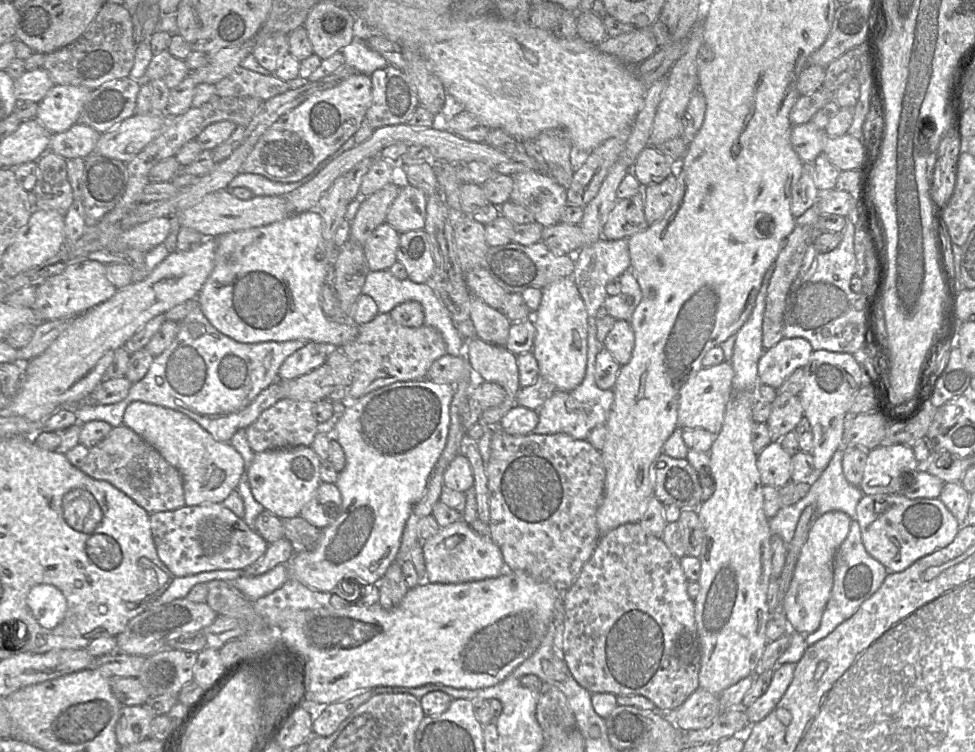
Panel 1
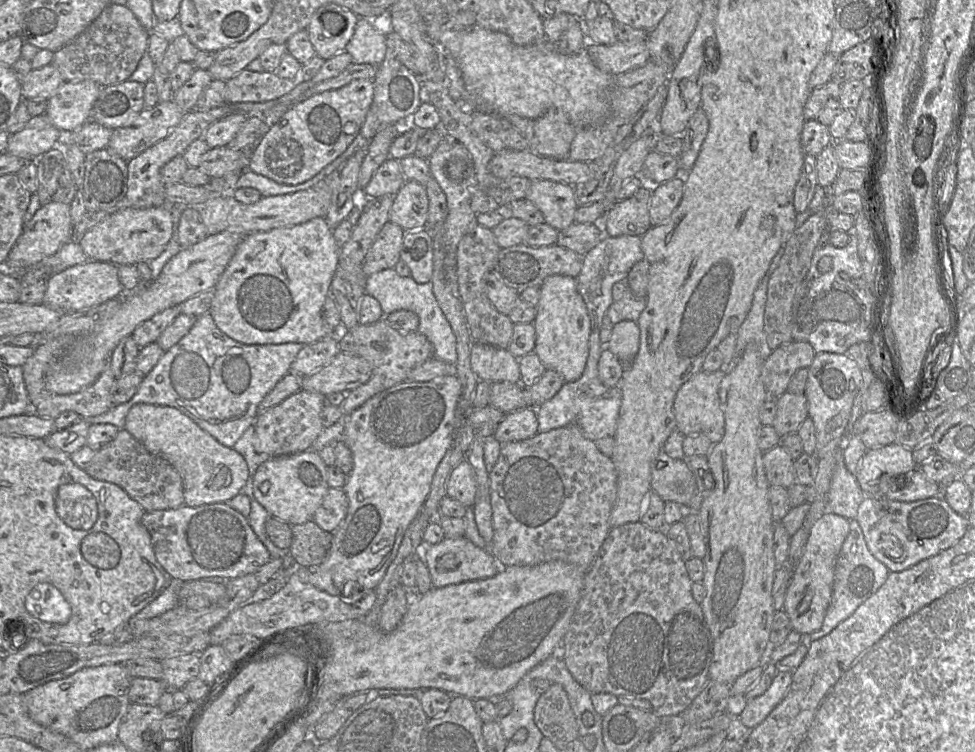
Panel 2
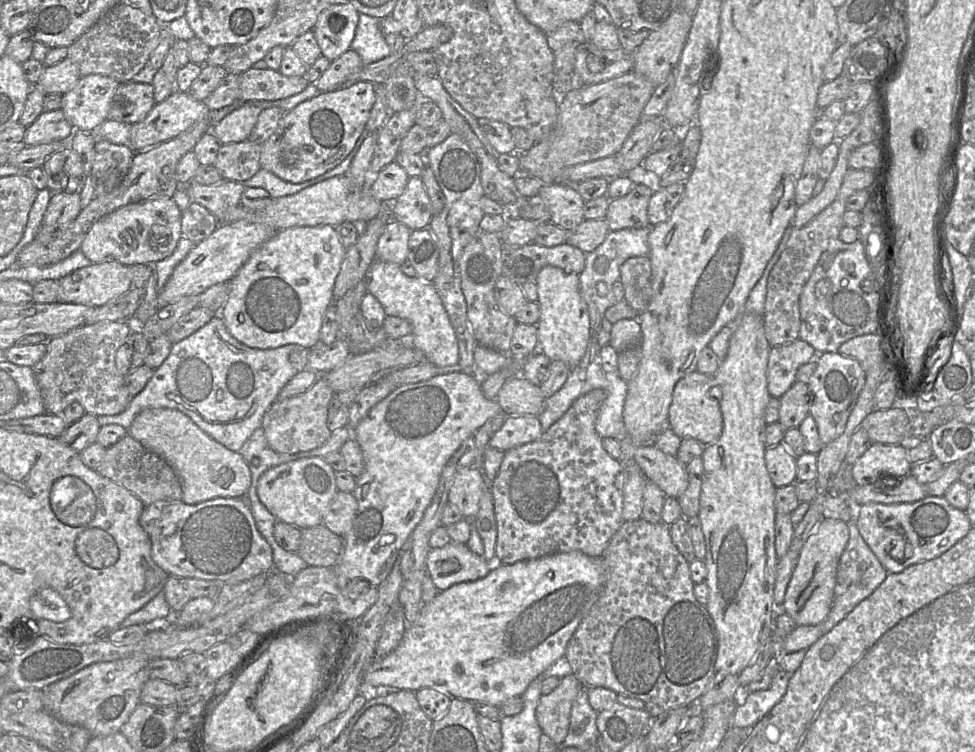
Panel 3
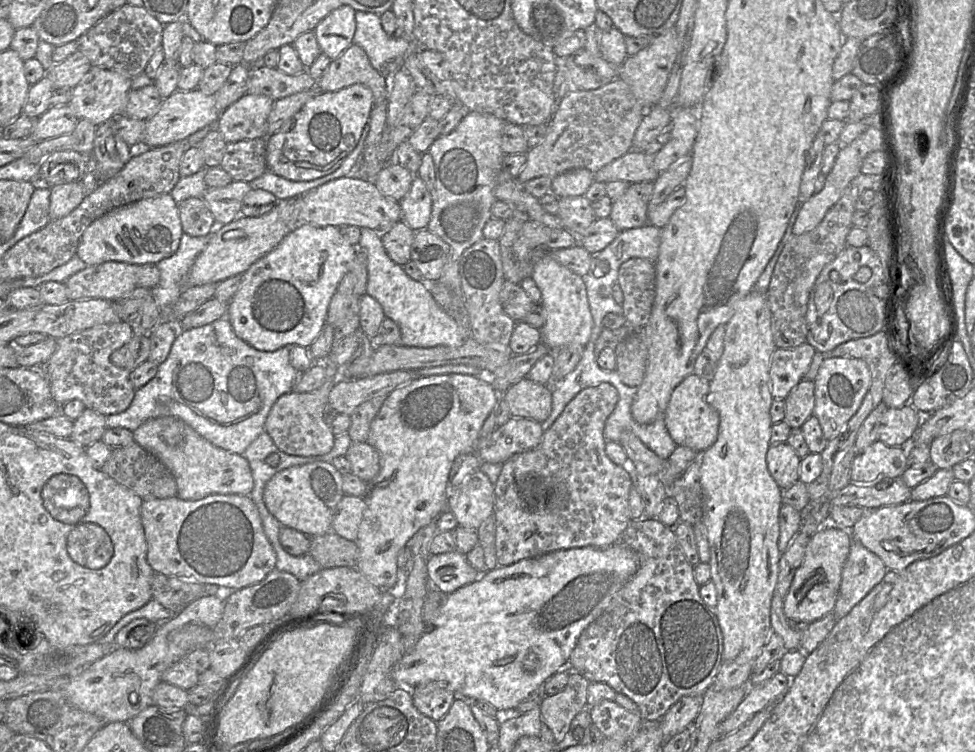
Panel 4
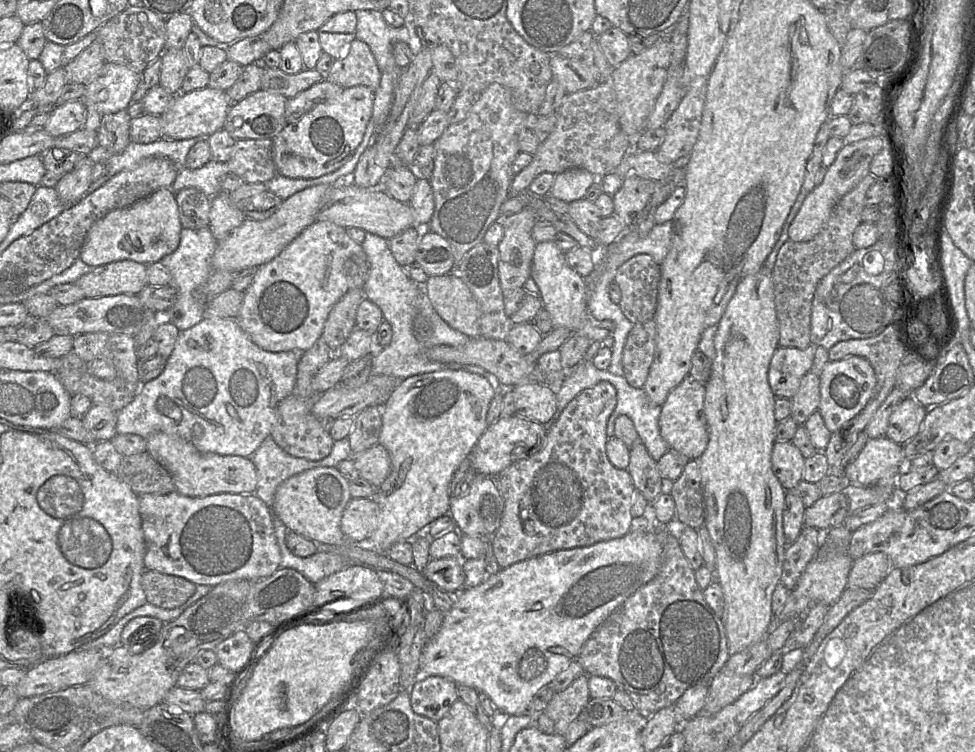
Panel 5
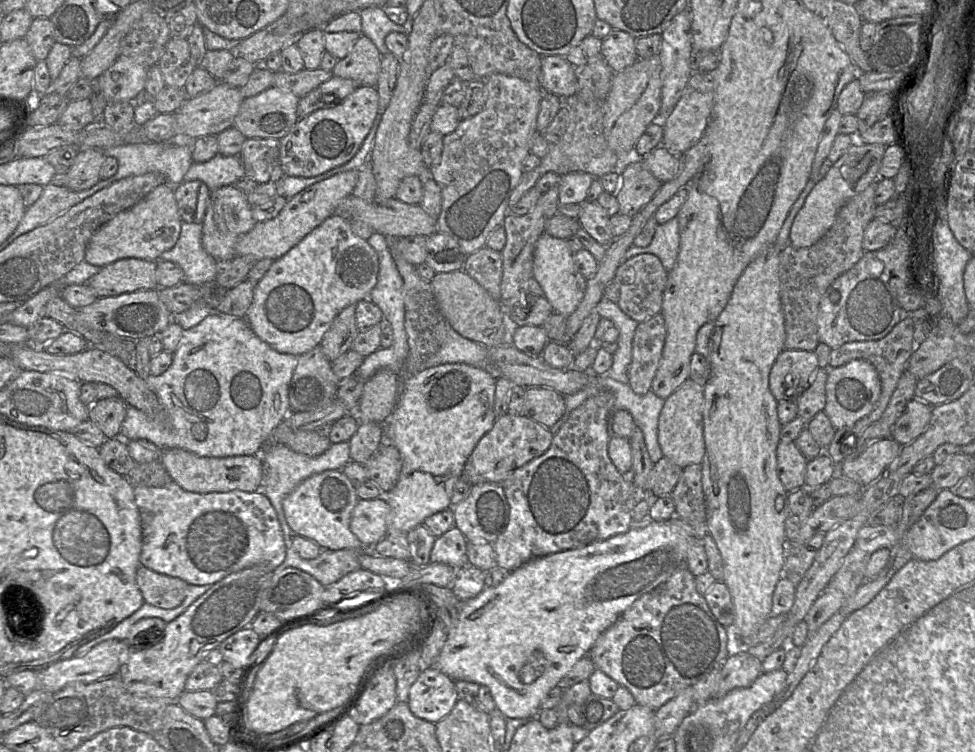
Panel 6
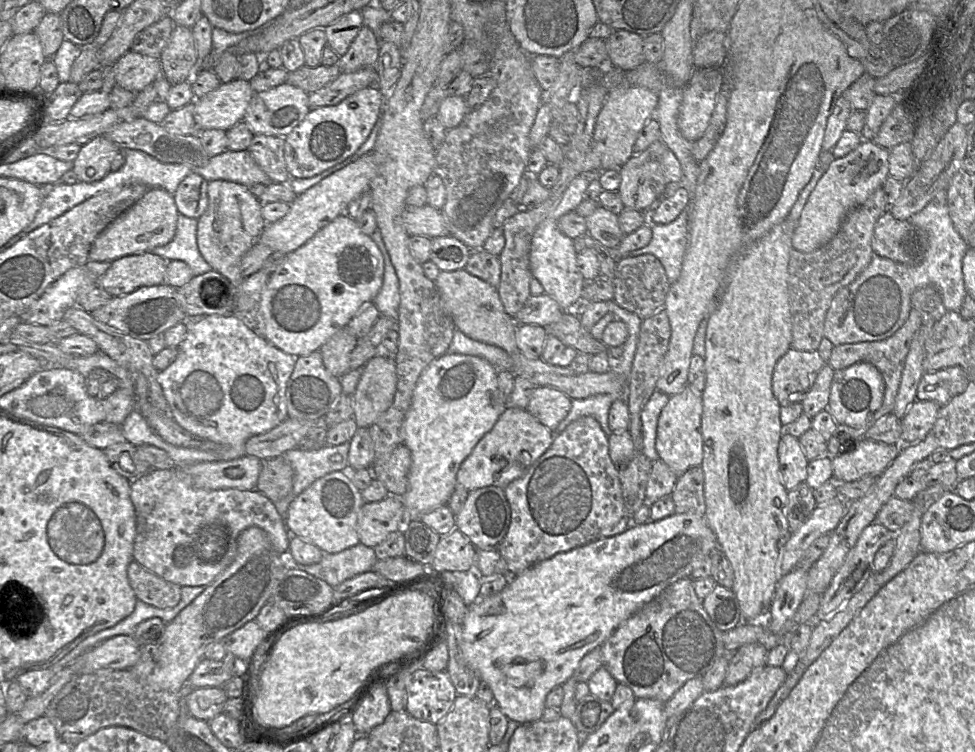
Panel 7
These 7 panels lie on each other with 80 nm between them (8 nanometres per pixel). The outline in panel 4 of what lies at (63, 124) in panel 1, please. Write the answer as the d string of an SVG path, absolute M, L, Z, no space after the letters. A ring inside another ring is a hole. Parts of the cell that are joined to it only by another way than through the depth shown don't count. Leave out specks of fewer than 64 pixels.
M92 67L82 80L73 88L69 106L78 119L88 119L96 126L114 116L124 114L132 77L102 67Z

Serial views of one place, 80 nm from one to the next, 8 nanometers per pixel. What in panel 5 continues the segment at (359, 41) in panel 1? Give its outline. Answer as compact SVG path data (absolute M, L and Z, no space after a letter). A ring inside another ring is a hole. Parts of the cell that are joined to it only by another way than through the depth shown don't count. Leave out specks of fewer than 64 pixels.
M358 10L356 39L365 42L375 57L381 72L399 74L399 68L393 55L393 44L398 41L412 44L407 21L401 27L388 25L379 10Z

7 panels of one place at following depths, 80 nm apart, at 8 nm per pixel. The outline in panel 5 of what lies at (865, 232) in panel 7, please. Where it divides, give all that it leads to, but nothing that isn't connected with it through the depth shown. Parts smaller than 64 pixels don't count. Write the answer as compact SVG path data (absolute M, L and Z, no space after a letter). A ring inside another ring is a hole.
M868 174L844 195L814 238L805 242L787 240L780 248L772 269L775 309L779 326L779 347L805 349L811 345L811 310L817 284L855 250L852 241L853 233L862 223L861 212L866 206L866 192L876 181L878 181L876 177Z

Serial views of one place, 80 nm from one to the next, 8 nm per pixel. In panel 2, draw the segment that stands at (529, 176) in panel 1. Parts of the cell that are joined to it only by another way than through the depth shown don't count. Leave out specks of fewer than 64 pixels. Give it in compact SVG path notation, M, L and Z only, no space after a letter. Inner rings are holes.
M532 180L524 199L531 201L542 212L545 223L558 231L575 223L575 211L579 206L572 185L552 180Z

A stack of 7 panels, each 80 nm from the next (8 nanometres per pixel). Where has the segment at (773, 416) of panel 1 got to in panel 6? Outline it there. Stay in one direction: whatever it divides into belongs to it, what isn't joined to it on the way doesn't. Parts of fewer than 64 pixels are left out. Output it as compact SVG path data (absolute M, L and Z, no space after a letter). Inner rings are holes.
M818 367L811 375L810 386L796 399L797 416L810 421L826 405L827 368Z

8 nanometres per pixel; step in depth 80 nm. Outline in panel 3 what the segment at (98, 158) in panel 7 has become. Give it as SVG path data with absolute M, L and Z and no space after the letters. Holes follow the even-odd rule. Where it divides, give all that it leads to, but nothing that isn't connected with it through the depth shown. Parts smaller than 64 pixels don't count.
M78 192L53 193L44 213L35 240L48 244L72 223L81 211L81 201Z

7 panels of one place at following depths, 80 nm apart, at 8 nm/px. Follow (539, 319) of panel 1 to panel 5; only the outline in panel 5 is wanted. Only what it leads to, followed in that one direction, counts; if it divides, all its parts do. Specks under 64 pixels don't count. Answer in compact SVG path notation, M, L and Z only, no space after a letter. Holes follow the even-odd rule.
M555 241L536 244L532 260L531 276L541 291L543 307L550 314L554 328L565 327L576 334L583 334L591 343L602 341L611 335L605 328L600 328L587 308L586 279L573 270L566 262L565 253Z

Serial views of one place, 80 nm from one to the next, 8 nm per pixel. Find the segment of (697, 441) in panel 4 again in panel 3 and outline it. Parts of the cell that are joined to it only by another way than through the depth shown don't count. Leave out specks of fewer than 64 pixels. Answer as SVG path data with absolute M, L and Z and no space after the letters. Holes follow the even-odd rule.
M697 370L681 378L675 385L672 402L669 407L668 424L673 432L682 438L693 438L707 446L716 442L723 429L723 417L719 401L710 396L710 389L715 386L715 376L709 376L698 372Z

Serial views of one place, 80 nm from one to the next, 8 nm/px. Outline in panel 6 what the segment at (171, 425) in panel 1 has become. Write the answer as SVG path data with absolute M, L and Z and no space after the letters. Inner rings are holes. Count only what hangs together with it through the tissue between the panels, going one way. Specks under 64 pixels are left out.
M169 448L161 451L159 461L164 465L173 482L182 489L195 493L233 490L254 492L260 489L263 478L263 463L259 455L202 457L181 448Z

